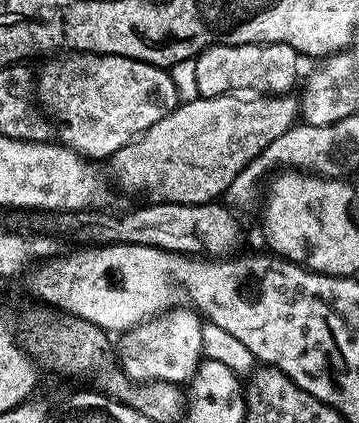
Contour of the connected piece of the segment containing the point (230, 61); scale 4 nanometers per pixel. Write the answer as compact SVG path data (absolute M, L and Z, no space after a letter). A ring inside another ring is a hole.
M213 44L193 57L196 66L196 82L193 87L199 97L225 96L235 90L269 90L274 94L286 94L298 80L300 53L287 44Z

